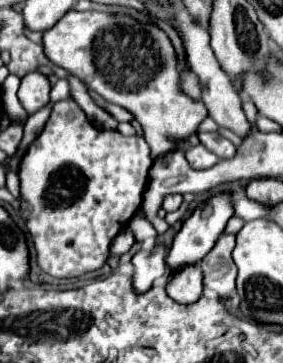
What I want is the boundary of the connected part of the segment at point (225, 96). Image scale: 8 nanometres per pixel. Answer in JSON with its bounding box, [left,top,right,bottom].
[175,17,253,139]

